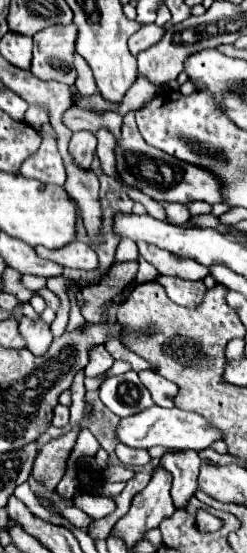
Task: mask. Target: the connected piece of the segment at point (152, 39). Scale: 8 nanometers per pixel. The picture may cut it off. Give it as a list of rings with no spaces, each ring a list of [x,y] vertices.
[[[155,22],[141,26],[141,30],[137,30],[137,32],[131,36],[131,40],[129,40],[129,50],[131,50],[133,54],[137,54],[137,52],[147,50],[149,46],[155,46],[155,42],[159,42],[159,38],[163,38],[165,30],[167,30],[165,26],[157,26]]]

